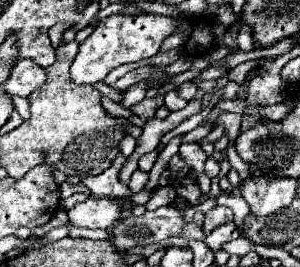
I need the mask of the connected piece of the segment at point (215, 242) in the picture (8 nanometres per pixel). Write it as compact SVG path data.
M225 223L225 225L217 227L211 235L207 235L207 237L205 237L205 243L207 243L209 249L219 251L223 243L227 243L227 241L231 241L231 239L237 239L237 237L239 237L239 231L235 229L235 225L233 225L233 223Z

